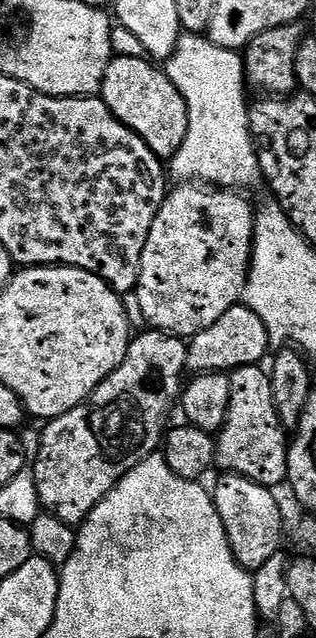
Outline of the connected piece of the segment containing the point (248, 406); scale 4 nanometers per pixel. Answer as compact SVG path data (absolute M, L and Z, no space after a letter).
M242 365L240 369L230 370L231 398L227 422L217 434L215 442L215 465L227 473L245 476L268 487L279 484L287 479L287 451L289 448L289 433L283 428L277 415L277 407L273 403L273 387L271 375L261 371L258 365Z

